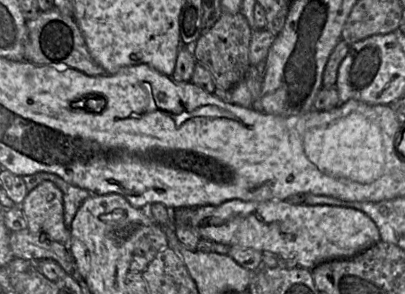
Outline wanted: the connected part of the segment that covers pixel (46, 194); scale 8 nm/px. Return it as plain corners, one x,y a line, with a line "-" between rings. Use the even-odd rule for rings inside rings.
42,181
28,192
21,204
27,230
34,236
69,242
70,229
64,224
62,191
51,181

